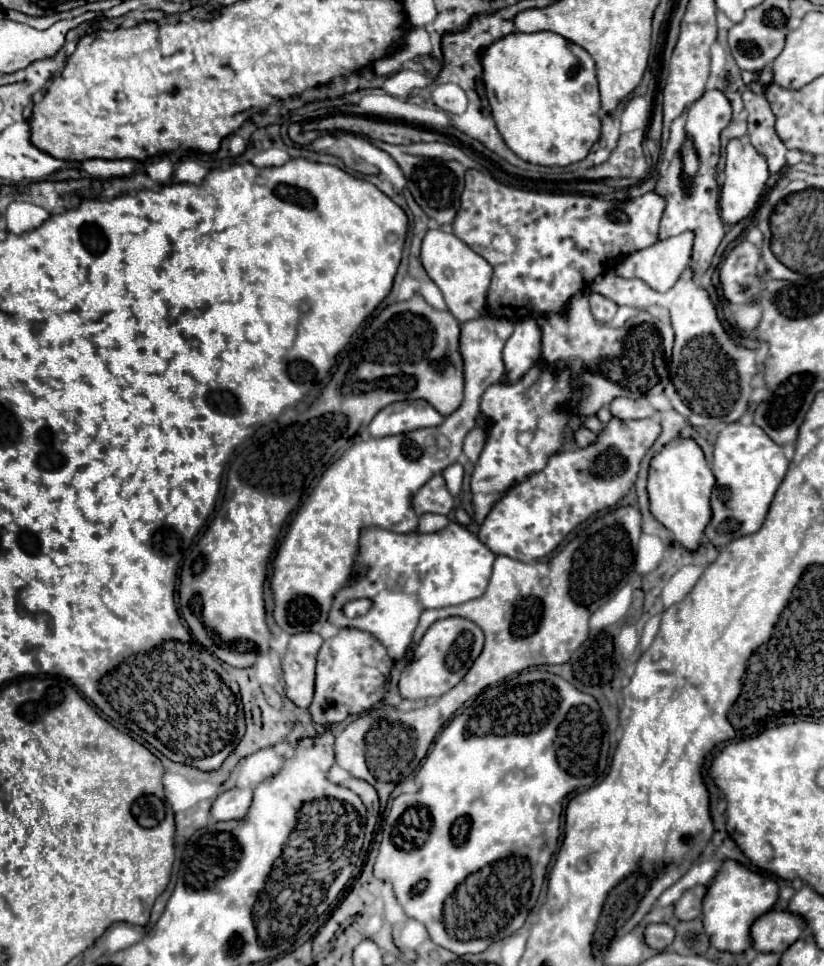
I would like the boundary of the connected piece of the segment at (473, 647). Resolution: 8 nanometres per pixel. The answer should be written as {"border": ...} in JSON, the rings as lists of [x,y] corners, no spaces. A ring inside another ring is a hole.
{"border":[[[443,618],[437,620],[421,638],[417,648],[413,650],[413,658],[401,672],[399,694],[407,700],[427,700],[439,698],[449,692],[471,668],[475,658],[483,650],[483,630],[465,618]]]}

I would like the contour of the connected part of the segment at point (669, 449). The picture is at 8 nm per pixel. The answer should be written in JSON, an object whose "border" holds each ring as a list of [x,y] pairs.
{"border":[[[679,438],[667,444],[649,464],[647,492],[651,500],[651,514],[675,536],[683,548],[691,552],[701,546],[701,536],[713,518],[709,506],[713,486],[715,476],[703,456],[703,450],[691,438]]]}

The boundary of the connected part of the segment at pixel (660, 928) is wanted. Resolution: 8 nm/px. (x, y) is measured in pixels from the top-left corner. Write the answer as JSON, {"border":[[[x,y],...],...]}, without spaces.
{"border":[[[649,924],[645,930],[645,942],[655,950],[665,950],[675,938],[675,928],[669,924]]]}

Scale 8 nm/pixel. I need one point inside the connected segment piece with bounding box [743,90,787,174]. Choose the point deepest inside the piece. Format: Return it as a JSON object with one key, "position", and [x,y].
{"position":[762,135]}

